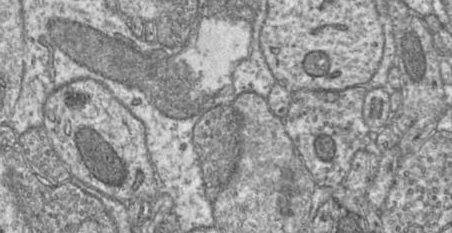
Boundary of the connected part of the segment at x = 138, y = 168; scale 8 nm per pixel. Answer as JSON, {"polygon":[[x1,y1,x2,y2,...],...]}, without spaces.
{"polygon":[[78,79,55,90,44,105,43,128,71,175,103,194,129,204,137,199,153,200,162,191,147,150,143,123,103,84,93,79]]}

